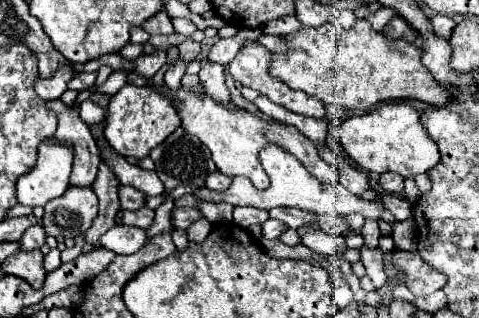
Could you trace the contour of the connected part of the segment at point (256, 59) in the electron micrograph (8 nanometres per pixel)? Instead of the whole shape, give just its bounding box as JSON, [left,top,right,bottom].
[227,45,325,119]

